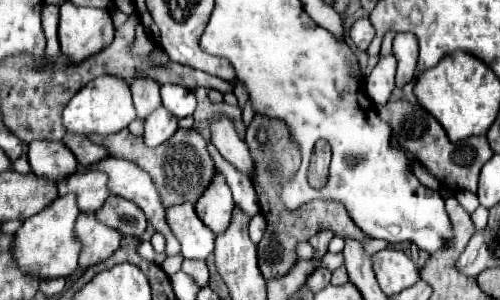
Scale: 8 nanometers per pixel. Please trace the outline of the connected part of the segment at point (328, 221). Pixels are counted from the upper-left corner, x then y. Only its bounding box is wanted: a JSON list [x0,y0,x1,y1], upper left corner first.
[253,164,349,278]

